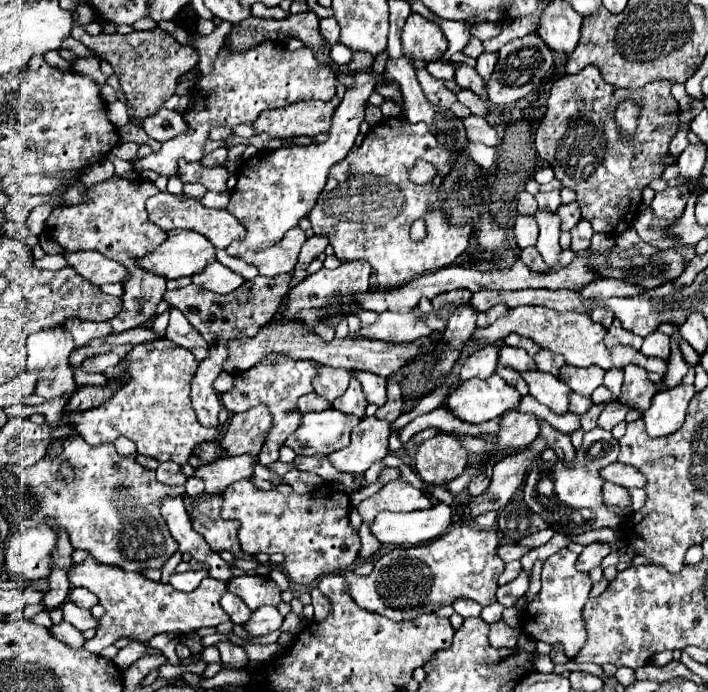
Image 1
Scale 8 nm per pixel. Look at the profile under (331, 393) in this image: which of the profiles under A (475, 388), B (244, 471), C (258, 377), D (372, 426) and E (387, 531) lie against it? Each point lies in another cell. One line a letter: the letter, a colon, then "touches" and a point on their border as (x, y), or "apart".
A: apart
B: apart
C: touches (313, 378)
D: apart
E: apart

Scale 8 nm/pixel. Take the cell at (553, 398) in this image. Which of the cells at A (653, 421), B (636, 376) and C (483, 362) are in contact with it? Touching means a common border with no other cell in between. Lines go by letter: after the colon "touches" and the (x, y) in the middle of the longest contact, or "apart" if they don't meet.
A: apart
B: apart
C: apart

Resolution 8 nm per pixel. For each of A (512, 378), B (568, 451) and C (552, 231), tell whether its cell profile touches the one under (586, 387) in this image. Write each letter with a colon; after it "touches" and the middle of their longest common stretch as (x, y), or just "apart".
A: apart
B: apart
C: apart

